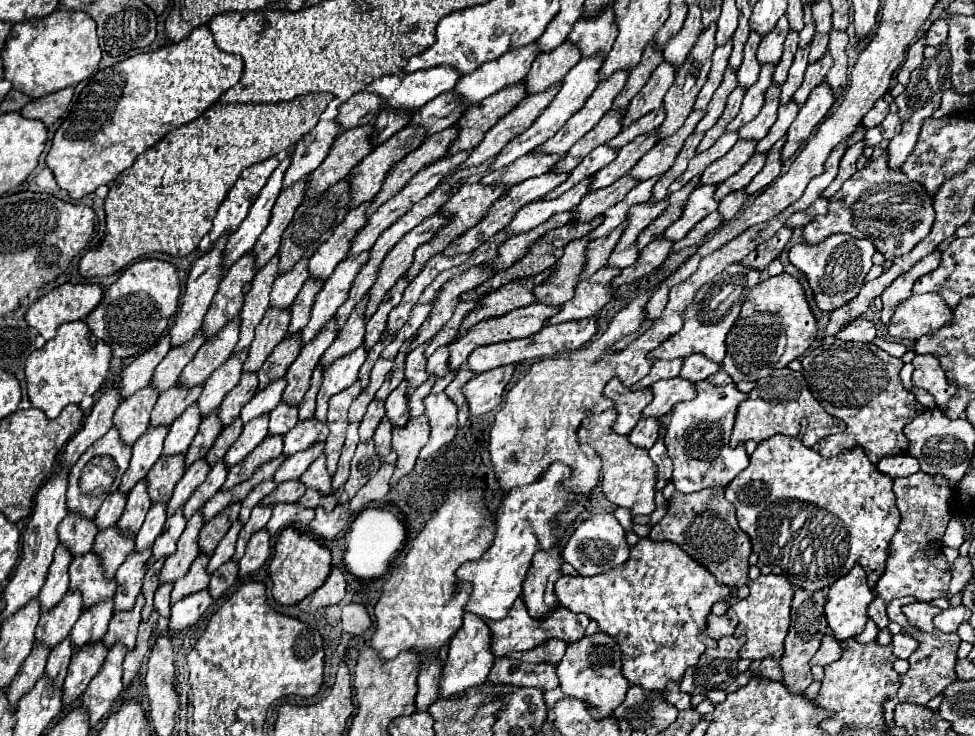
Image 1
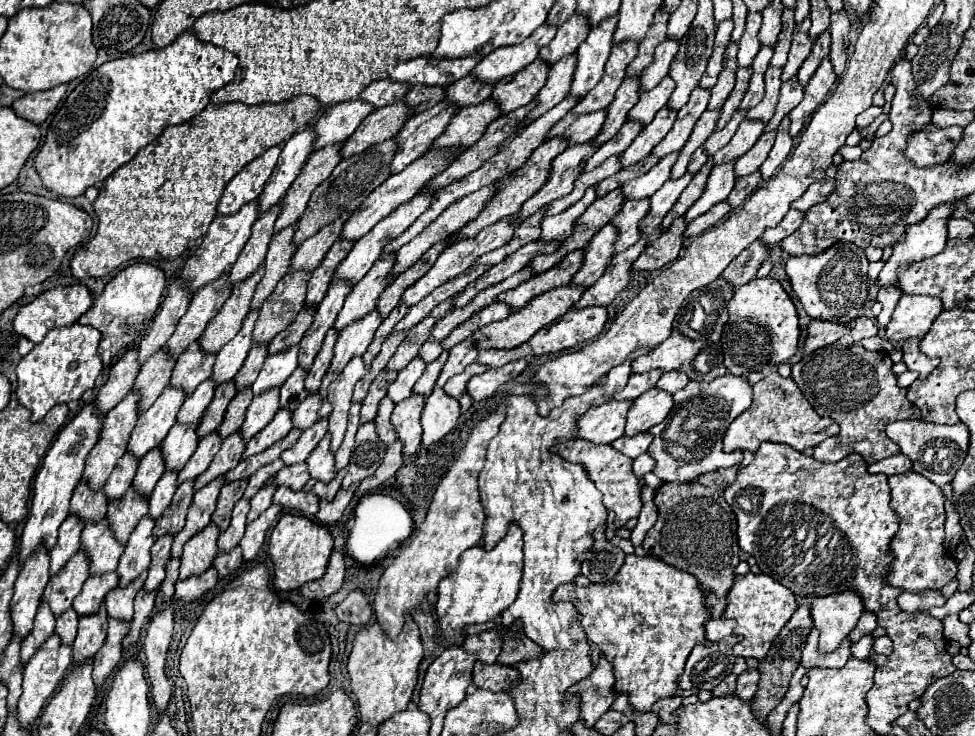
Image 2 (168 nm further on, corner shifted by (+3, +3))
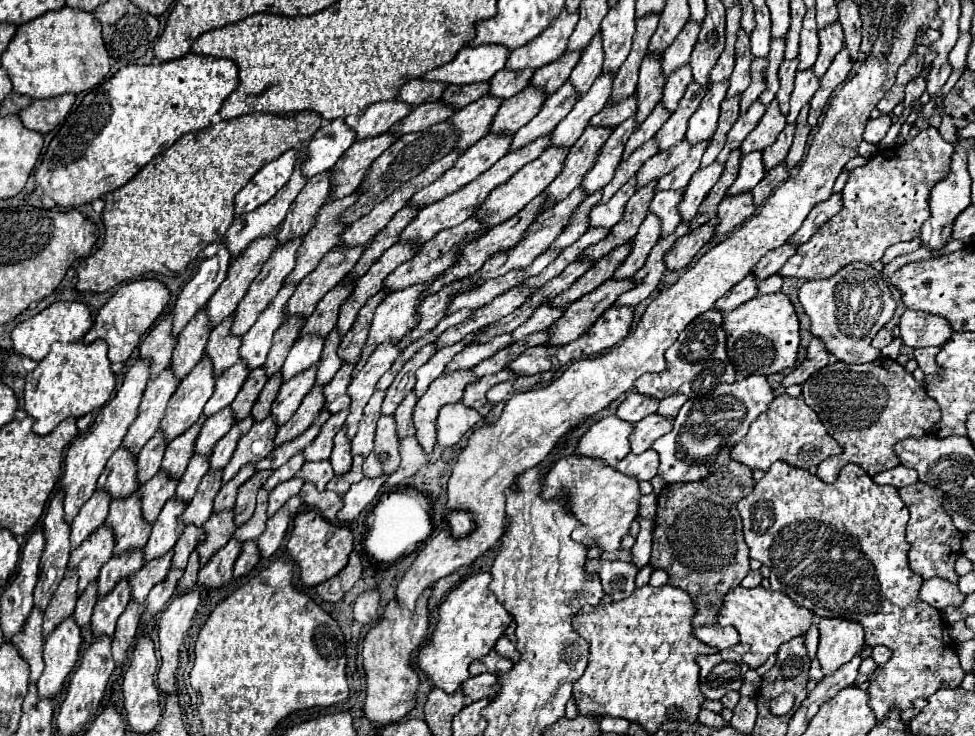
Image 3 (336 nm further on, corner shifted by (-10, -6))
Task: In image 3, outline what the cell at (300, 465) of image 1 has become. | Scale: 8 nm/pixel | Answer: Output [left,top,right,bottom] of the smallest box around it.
[303,408,349,462]

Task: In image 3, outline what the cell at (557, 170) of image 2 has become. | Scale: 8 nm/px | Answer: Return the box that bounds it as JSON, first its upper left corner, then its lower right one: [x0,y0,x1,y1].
[581,116,637,194]

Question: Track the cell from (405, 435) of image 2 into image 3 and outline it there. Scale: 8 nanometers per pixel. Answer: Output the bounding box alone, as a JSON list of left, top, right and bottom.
[413,370,479,454]

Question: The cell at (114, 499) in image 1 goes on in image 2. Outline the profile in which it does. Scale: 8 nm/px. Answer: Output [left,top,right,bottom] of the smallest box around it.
[104,453,138,503]

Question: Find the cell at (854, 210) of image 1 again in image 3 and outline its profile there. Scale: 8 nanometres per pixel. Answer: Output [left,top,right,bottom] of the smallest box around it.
[779,114,953,280]

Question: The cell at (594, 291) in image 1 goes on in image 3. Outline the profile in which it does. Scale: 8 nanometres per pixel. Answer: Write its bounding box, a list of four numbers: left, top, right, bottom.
[615,222,691,306]

